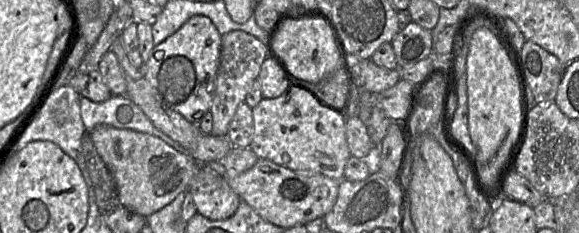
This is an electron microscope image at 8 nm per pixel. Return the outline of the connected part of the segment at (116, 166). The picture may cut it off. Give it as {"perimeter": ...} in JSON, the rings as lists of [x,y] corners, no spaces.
{"perimeter":[[[99,124],[87,133],[113,176],[121,204],[129,211],[144,217],[162,209],[171,203],[179,193],[187,191],[191,180],[200,167],[200,163],[190,154],[177,151],[162,139],[147,133],[115,128],[106,124]]]}

